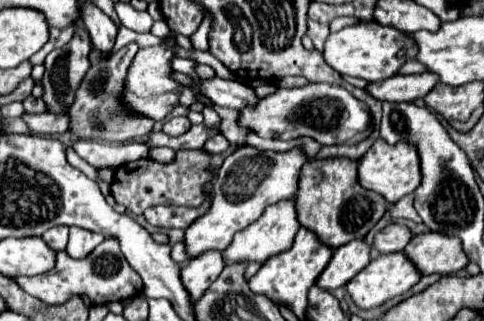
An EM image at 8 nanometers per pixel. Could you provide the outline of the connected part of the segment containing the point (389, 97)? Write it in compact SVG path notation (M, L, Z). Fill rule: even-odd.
M432 71L420 75L394 75L378 83L370 83L366 91L380 101L414 101L424 97L438 83L438 75Z

